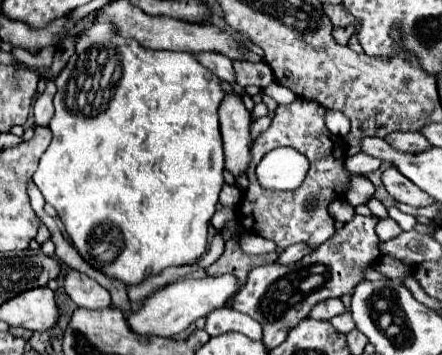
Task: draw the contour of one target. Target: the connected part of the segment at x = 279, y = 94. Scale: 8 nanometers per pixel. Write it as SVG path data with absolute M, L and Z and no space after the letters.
M276 80L273 81L273 84L269 84L267 88L263 88L263 94L271 96L271 98L277 100L279 104L289 104L289 102L293 102L293 100L297 98L289 88L281 86Z

